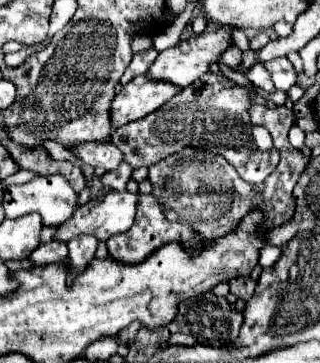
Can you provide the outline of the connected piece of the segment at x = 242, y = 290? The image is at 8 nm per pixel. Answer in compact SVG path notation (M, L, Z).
M234 277L228 283L230 283L230 293L234 293L238 299L248 301L254 295L256 281L252 277Z

